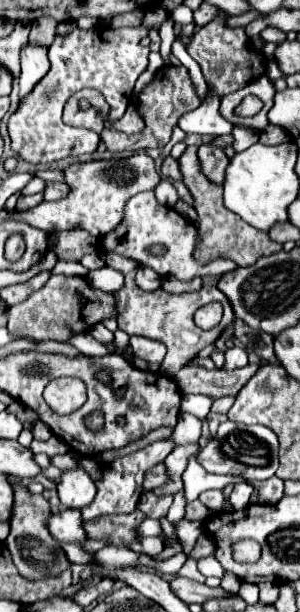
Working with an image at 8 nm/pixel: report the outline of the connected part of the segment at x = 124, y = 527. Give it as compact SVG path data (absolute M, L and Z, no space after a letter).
M135 510L131 514L117 514L117 516L105 516L95 522L83 522L87 536L93 540L105 540L109 546L115 548L129 548L129 544L139 536L137 526L145 520L145 514L141 510Z

